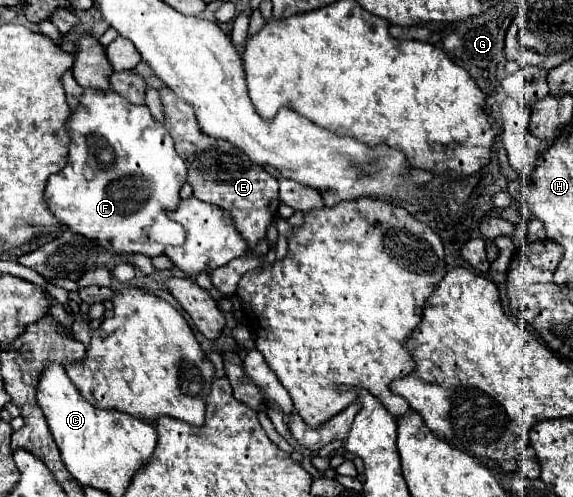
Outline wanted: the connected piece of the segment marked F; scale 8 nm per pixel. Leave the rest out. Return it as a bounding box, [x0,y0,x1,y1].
[46,89,186,257]

